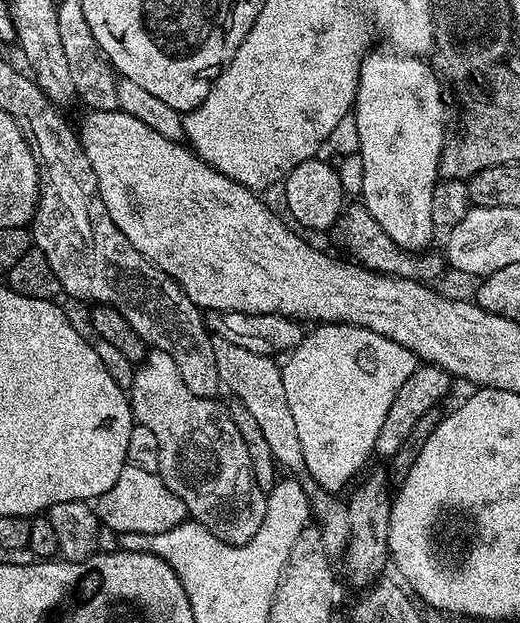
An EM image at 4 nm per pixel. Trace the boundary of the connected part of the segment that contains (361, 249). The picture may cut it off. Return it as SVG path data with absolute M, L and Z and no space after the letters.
M361 204L347 205L343 209L338 216L338 221L332 227L332 234L338 237L339 244L350 252L349 257L357 265L374 270L378 274L392 274L396 278L434 284L437 283L437 278L448 270L445 257L439 251L437 254L434 248L427 249L425 252L400 248L400 244L396 244L396 240L392 240L392 236L388 236L388 232L384 232L380 224L376 224L372 212L368 212L368 208Z

